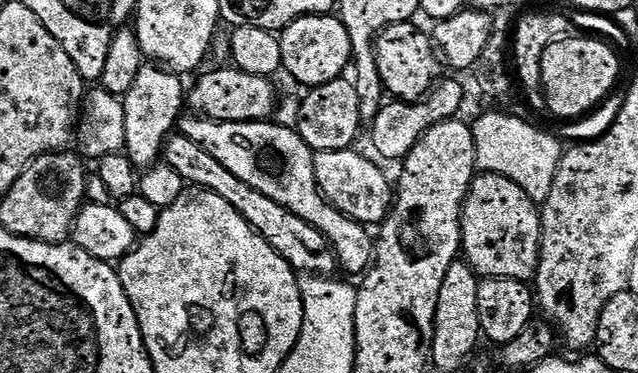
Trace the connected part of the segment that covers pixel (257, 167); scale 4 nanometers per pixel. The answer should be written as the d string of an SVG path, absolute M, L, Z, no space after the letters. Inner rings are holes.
M186 114L178 120L177 131L186 136L200 149L216 158L221 166L224 166L229 173L236 175L253 190L266 195L273 202L286 207L292 214L298 215L308 222L316 230L322 232L324 238L330 245L337 263L346 272L365 273L372 263L372 236L368 233L367 225L357 224L352 218L346 216L340 210L330 206L322 196L318 183L314 177L314 152L300 138L300 134L293 127L282 122L271 122L270 120L249 120L248 122L224 122L223 120L207 120L204 116L197 114Z

